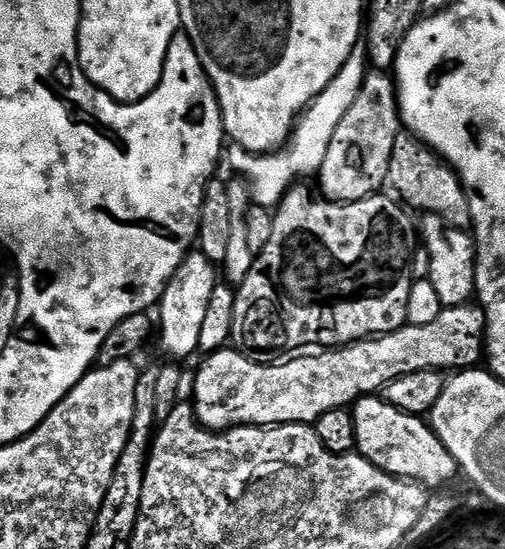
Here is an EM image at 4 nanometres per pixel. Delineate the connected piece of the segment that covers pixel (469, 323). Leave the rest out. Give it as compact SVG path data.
M468 303L441 311L433 323L424 325L402 325L397 331L385 333L381 337L369 337L366 341L356 341L334 351L319 351L316 357L295 355L282 363L263 365L257 359L246 357L234 347L224 347L204 356L203 366L194 370L195 418L200 426L212 431L238 429L240 425L301 425L313 423L325 411L354 406L360 397L378 394L393 379L409 375L413 371L438 369L440 371L460 371L478 366L485 357L487 320L478 304Z

